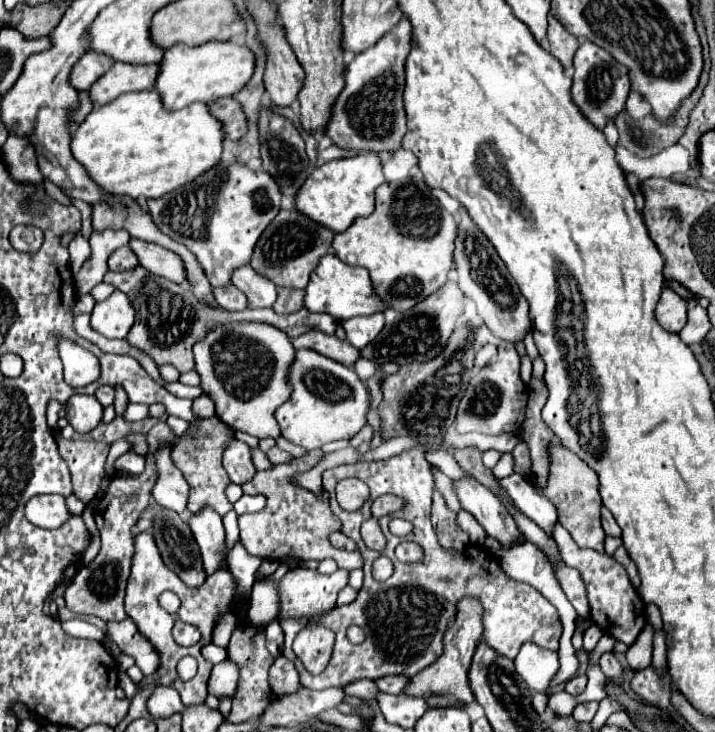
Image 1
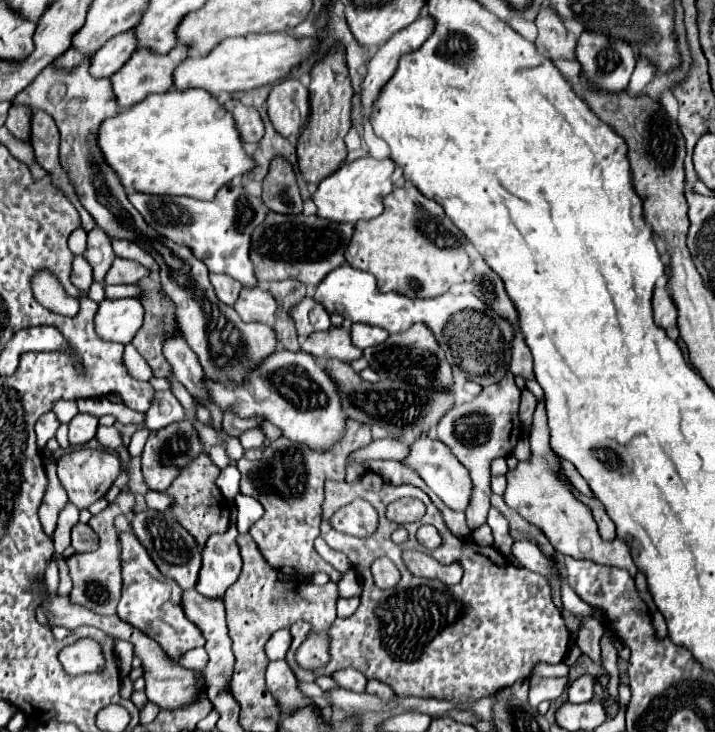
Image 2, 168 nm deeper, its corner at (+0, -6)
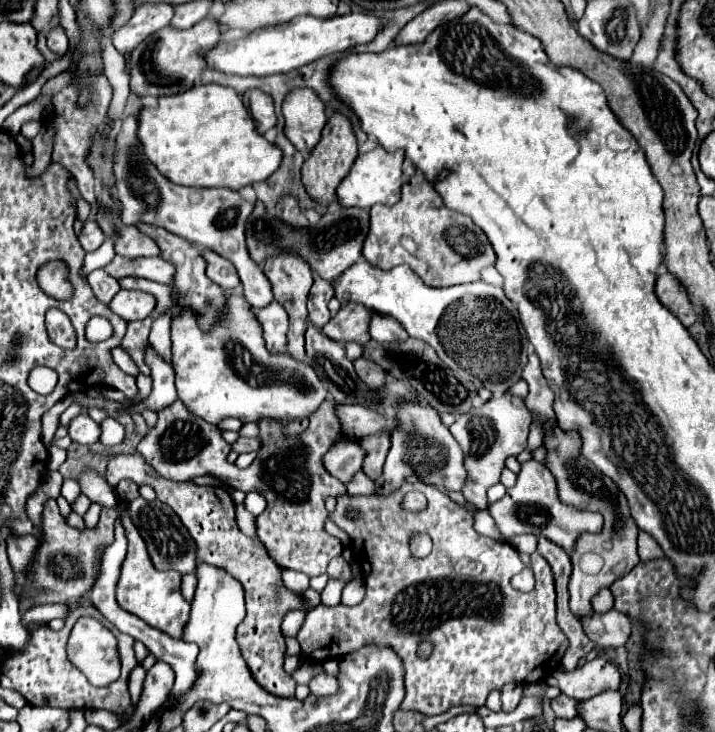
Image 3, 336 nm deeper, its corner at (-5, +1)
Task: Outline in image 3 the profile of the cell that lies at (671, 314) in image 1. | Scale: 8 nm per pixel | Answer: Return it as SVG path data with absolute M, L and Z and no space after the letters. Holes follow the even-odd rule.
M665 273L665 275L659 275L657 277L657 297L659 301L685 325L693 325L697 321L697 311L695 307L691 305L689 301L689 295L685 291L685 287L671 275L671 273Z

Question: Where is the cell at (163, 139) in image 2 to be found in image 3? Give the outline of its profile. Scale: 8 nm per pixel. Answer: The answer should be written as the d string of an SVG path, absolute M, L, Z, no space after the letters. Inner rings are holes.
M215 83L195 85L181 95L159 97L155 107L143 107L139 113L139 139L147 157L169 181L189 187L227 187L239 191L245 185L267 181L279 169L283 159L283 151L257 133L255 121L249 119L247 107L235 89Z

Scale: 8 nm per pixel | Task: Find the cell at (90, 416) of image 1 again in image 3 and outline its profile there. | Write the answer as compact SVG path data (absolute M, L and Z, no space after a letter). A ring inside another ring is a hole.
M81 413L79 417L71 419L71 423L69 423L69 437L75 443L93 445L99 439L99 435L101 435L99 425L87 413Z

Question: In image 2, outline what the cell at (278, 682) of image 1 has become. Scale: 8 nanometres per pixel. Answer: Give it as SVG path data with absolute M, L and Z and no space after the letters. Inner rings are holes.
M284 660L278 662L270 662L268 670L266 670L266 684L270 694L276 698L276 702L280 704L282 714L290 714L296 712L298 708L314 708L320 710L310 698L306 698L300 688L298 688L298 680L294 676L294 672L290 670L290 666Z

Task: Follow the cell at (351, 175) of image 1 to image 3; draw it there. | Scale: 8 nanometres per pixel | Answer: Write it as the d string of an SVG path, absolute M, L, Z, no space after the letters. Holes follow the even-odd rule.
M375 147L369 153L363 153L357 157L351 173L341 181L337 187L339 203L345 207L373 207L377 203L383 205L395 205L401 197L401 165L403 165L405 153L403 151L385 151L383 147Z

